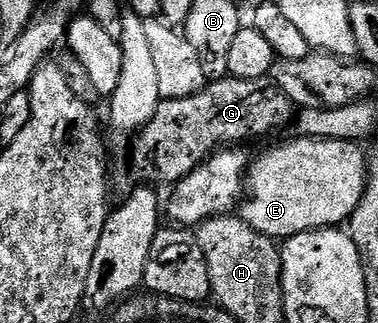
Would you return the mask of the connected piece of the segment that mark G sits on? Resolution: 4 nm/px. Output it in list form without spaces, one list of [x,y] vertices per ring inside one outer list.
[[[234,77],[217,78],[209,81],[203,90],[188,98],[165,98],[158,104],[154,116],[135,135],[136,143],[132,146],[132,166],[141,178],[141,183],[181,182],[194,168],[198,168],[217,150],[231,147],[233,144],[244,144],[248,137],[260,138],[279,126],[293,121],[294,107],[292,101],[280,91],[268,78],[258,80],[238,80]]]

